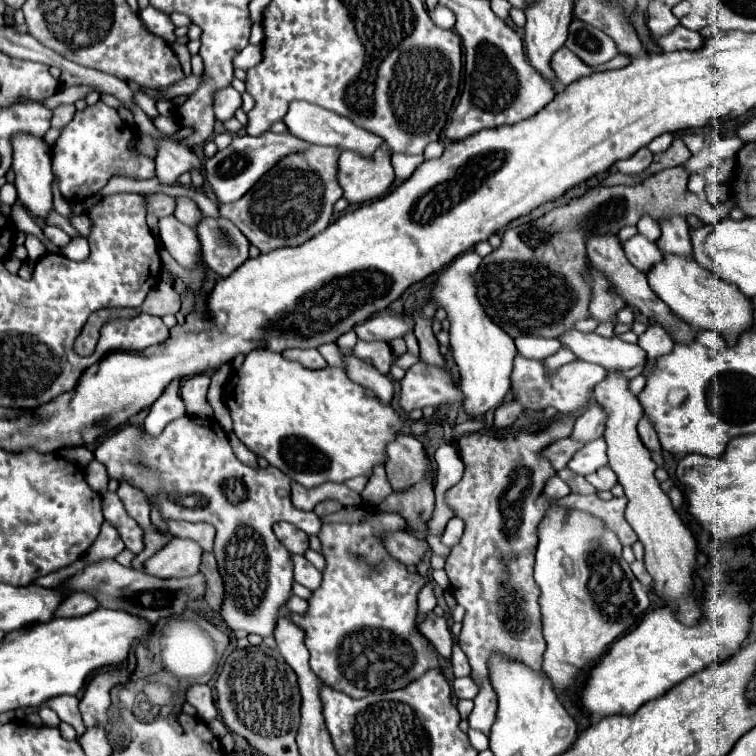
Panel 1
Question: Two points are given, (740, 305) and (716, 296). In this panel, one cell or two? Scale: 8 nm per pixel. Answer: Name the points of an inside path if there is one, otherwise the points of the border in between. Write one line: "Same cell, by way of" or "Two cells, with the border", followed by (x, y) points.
Same cell, by way of (728, 302)

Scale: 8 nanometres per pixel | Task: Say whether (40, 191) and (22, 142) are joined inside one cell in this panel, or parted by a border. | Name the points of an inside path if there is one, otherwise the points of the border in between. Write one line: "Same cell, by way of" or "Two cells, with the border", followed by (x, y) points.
Same cell, by way of (28, 167)

